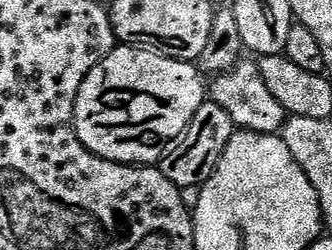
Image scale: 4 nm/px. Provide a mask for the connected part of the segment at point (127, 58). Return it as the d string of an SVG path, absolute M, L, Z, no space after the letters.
M118 46L89 71L83 86L79 86L73 125L79 142L96 156L114 160L117 164L153 166L166 155L170 145L184 136L193 115L206 100L207 84L196 63L173 60L146 48Z

